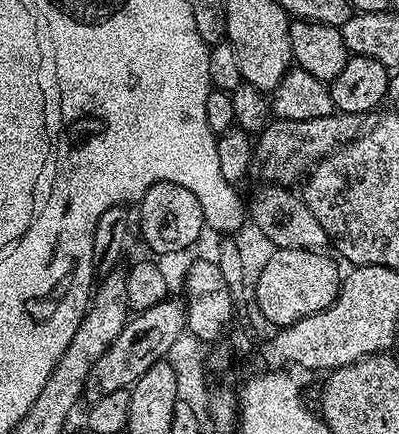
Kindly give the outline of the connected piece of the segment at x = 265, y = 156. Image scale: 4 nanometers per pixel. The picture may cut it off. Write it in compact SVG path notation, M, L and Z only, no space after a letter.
M339 112L318 119L269 121L254 142L254 158L258 164L260 161L260 174L268 181L265 183L299 183L317 162L321 162L333 150L338 150L347 142L353 142L360 137L362 127L356 122L359 122L357 115Z

